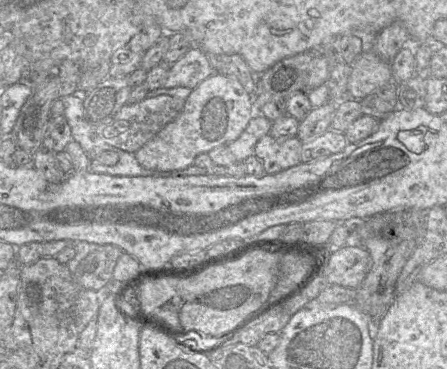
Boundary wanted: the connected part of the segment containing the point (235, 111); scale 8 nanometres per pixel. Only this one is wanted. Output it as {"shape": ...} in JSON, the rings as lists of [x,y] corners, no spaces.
{"shape":[[[214,73],[192,90],[188,98],[185,99],[184,107],[177,117],[136,151],[134,155],[138,163],[146,169],[157,171],[185,169],[193,165],[197,155],[208,153],[215,147],[237,139],[255,113],[253,96],[244,89],[236,77]]]}

